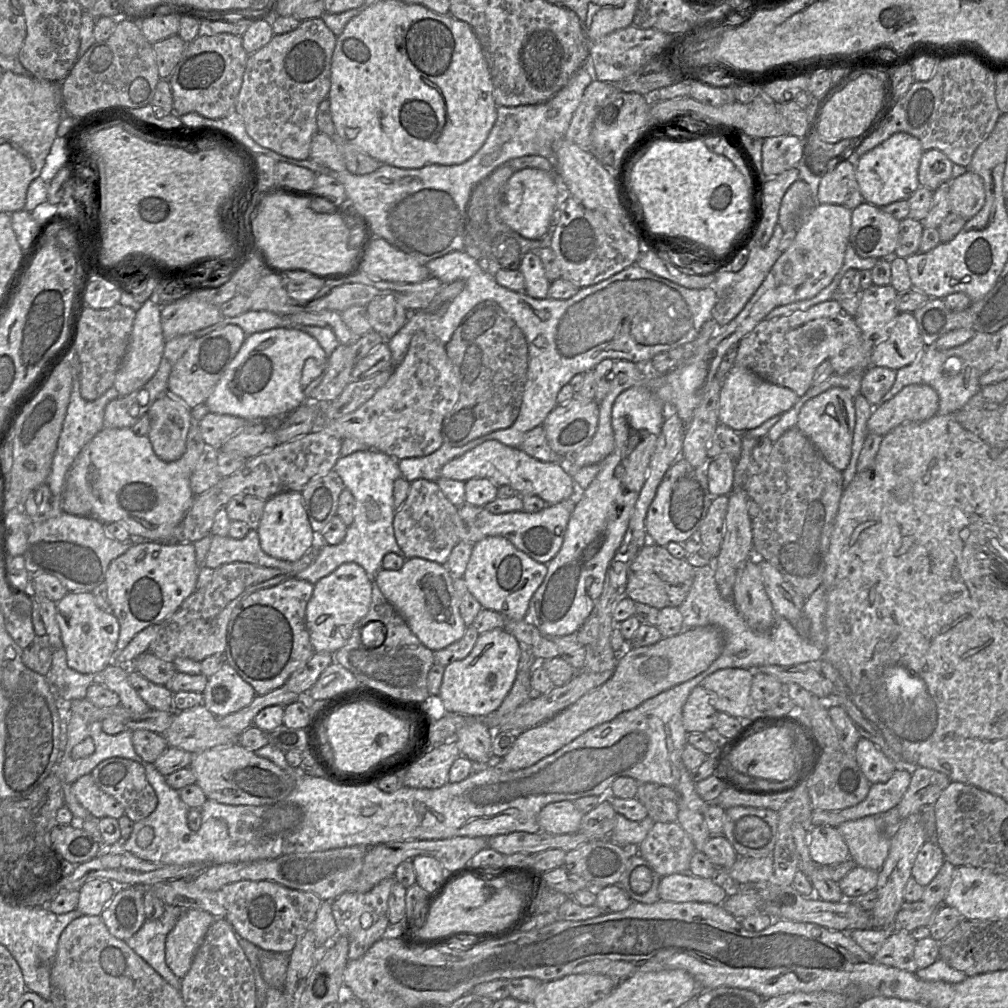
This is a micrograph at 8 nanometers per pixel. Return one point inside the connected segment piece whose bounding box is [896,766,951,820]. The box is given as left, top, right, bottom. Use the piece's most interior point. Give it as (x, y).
(926, 785)

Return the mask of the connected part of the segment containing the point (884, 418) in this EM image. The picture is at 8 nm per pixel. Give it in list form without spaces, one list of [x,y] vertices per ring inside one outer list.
[[[925,384],[905,386],[892,399],[874,406],[867,421],[869,434],[885,436],[904,422],[921,422],[938,412],[937,392]]]

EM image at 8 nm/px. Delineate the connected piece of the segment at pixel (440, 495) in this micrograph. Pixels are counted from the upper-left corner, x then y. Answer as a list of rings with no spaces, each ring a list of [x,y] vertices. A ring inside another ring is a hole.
[[[418,479],[410,483],[406,500],[396,510],[393,529],[406,558],[419,557],[445,565],[452,549],[459,543],[456,535],[458,507],[452,504],[436,481]]]

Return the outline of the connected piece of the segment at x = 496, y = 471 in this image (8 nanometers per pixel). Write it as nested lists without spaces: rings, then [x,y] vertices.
[[[488,440],[465,454],[446,463],[441,478],[466,482],[470,479],[487,479],[498,487],[510,486],[519,496],[536,495],[548,505],[570,498],[578,489],[573,478],[559,463],[541,462],[518,448],[512,448],[496,440]]]

